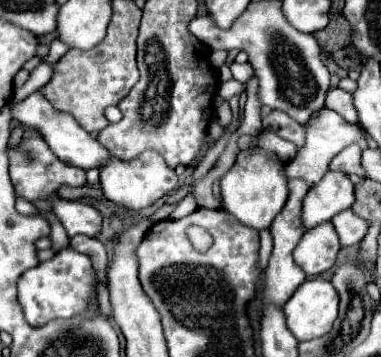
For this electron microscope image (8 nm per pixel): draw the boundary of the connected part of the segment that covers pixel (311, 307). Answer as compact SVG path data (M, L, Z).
M305 281L285 303L287 327L297 341L317 339L331 331L337 319L339 297L329 281Z

